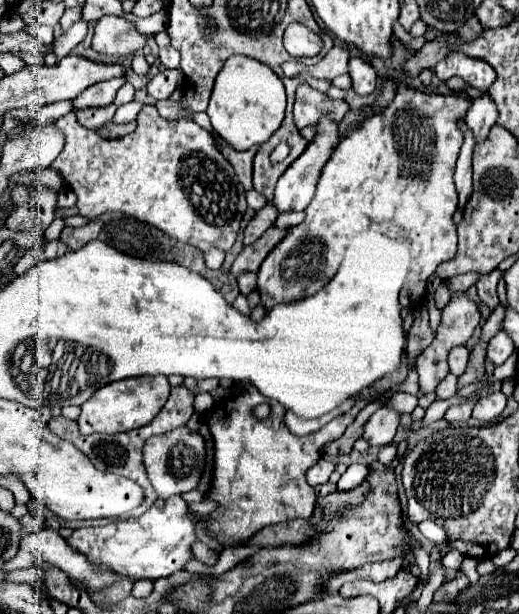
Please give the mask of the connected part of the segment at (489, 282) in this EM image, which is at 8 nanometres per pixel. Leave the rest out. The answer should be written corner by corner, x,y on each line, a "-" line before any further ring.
494,269
492,273
482,275
482,277
480,277
480,281
476,283
480,301
484,301
490,309
496,309
496,305
500,303
500,301
498,301
498,295
496,295
496,285
498,285
500,277
502,277
502,273
500,273
498,269

